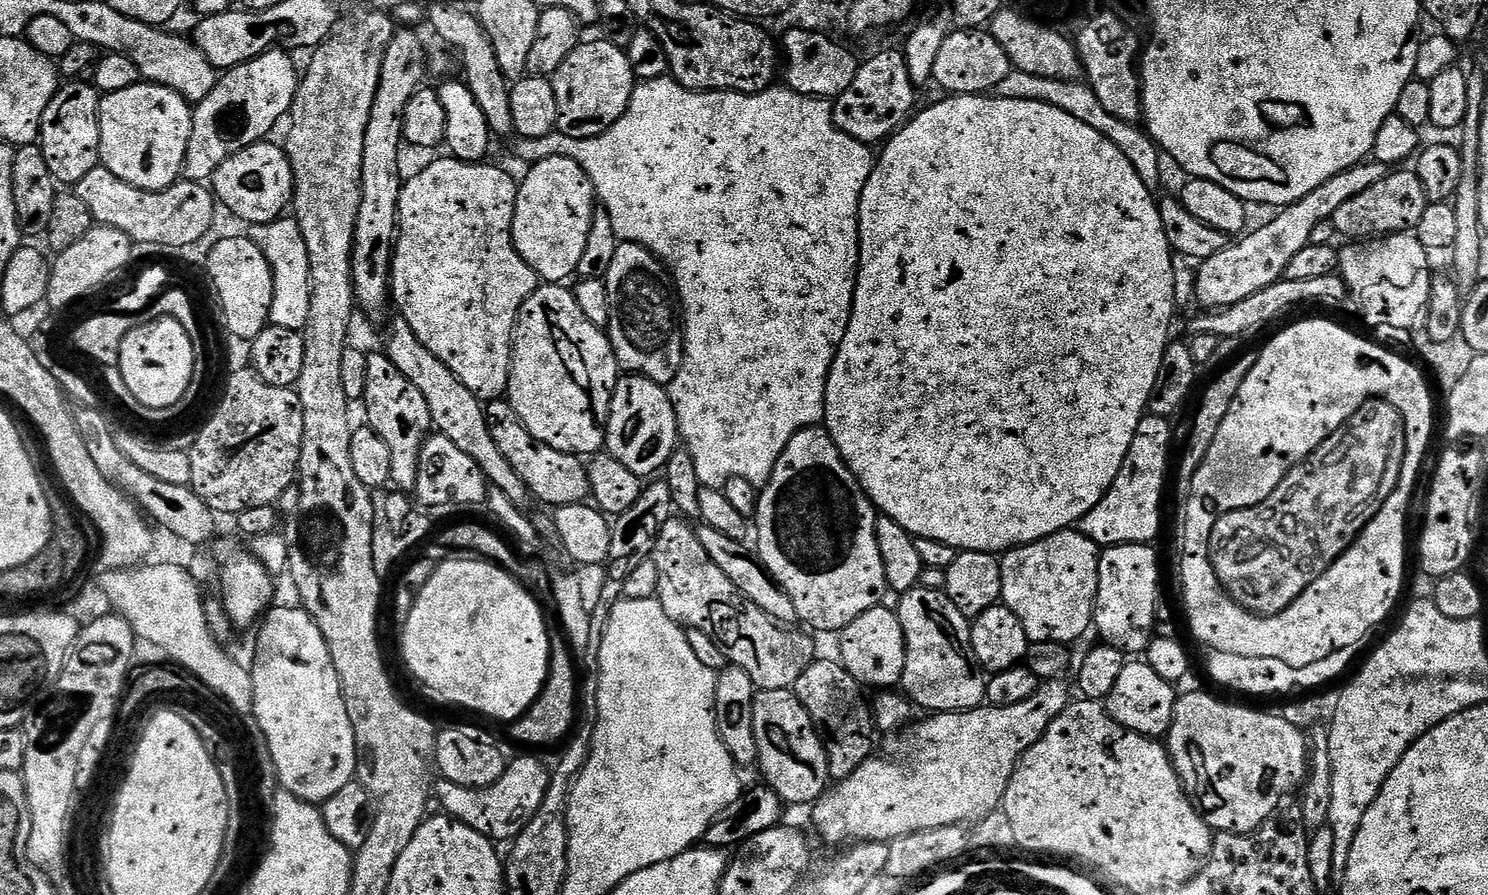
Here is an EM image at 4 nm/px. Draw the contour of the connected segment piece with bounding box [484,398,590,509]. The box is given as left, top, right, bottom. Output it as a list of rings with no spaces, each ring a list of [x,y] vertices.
[[[507,399],[491,401],[485,407],[484,413],[490,426],[490,434],[494,437],[498,450],[502,450],[506,462],[514,466],[518,478],[522,478],[522,482],[535,499],[537,496],[542,503],[552,504],[553,509],[567,504],[583,504],[589,499],[588,469],[581,457],[571,456],[562,450],[554,450],[546,446],[546,442],[538,442],[538,438],[534,438],[530,430],[524,428],[524,423],[520,421],[518,414]]]

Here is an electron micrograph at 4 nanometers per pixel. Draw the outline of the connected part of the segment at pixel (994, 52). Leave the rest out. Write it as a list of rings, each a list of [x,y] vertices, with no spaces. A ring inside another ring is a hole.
[[[960,28],[953,30],[946,40],[942,43],[942,50],[935,59],[932,80],[934,84],[941,88],[941,93],[951,94],[953,96],[982,96],[991,93],[1013,70],[1010,58],[1002,46],[992,37],[991,31],[984,28]]]

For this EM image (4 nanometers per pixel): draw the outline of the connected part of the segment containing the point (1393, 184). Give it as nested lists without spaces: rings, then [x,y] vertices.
[[[1392,170],[1380,182],[1374,182],[1370,190],[1362,190],[1362,194],[1354,194],[1350,202],[1338,206],[1331,222],[1333,229],[1345,236],[1345,241],[1375,240],[1382,236],[1392,236],[1395,232],[1411,233],[1418,226],[1418,218],[1422,218],[1422,210],[1426,210],[1429,203],[1415,171]]]

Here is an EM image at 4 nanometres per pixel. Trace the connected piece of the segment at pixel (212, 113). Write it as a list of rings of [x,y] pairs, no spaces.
[[[285,49],[263,52],[258,58],[227,69],[215,88],[193,107],[190,141],[187,142],[183,179],[209,181],[218,166],[234,154],[261,143],[272,128],[289,115],[297,94],[300,72]]]

